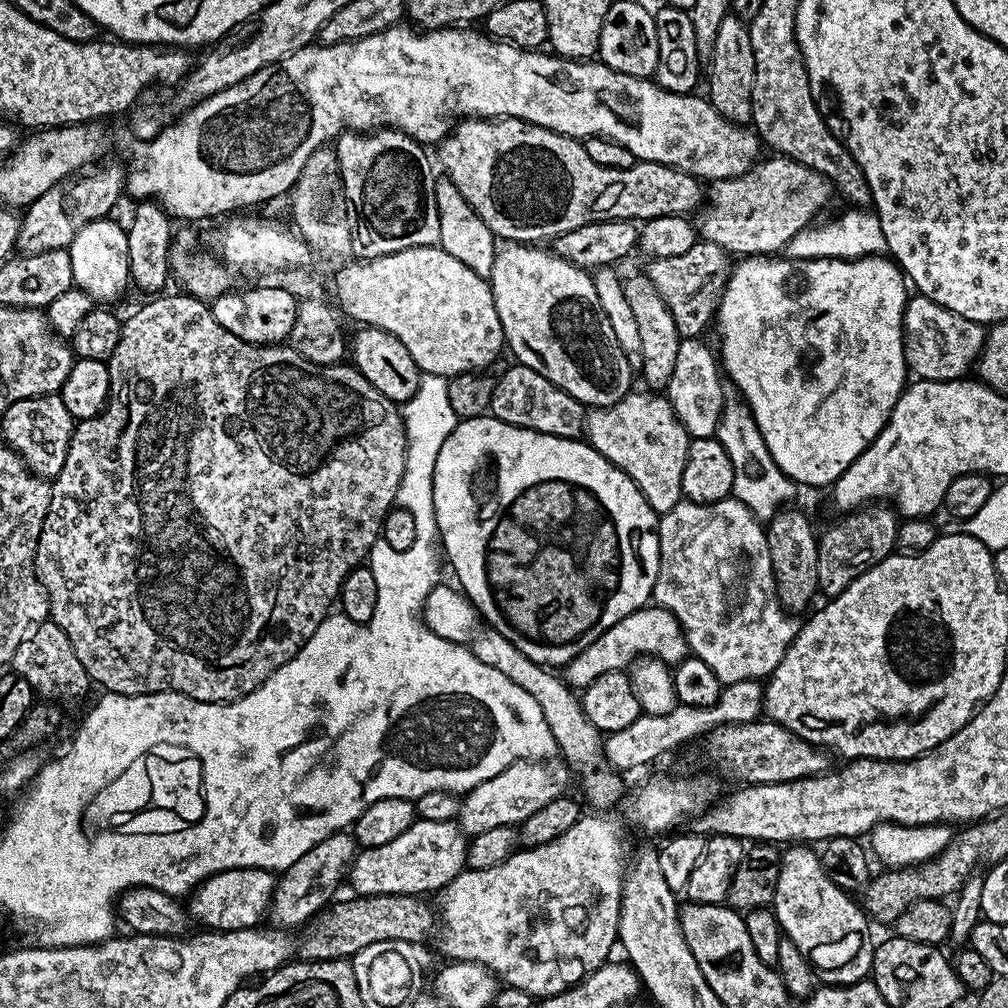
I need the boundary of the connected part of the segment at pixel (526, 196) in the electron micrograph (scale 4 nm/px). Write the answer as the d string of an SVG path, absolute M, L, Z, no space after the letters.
M513 116L507 118L469 118L459 121L451 133L440 141L438 151L440 151L440 164L444 167L443 175L450 182L454 182L454 186L458 186L458 194L462 194L462 198L466 198L466 202L470 202L470 206L476 211L478 218L482 218L482 222L486 222L486 226L490 226L492 235L504 242L544 242L544 239L547 238L548 240L560 236L566 230L578 230L578 226L586 226L590 222L602 222L603 220L647 222L663 216L692 214L692 211L695 213L701 207L706 196L701 181L688 172L658 162L646 162L645 160L631 164L628 168L598 166L598 162L594 162L594 158L590 158L590 154L586 154L583 143L577 137L564 136L561 132L551 132L548 128L531 124L529 120L519 120Z

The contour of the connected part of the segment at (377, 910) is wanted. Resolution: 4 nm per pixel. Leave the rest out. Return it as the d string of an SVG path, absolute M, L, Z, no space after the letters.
M382 894L381 896L356 896L352 900L344 900L341 904L333 903L315 917L311 925L312 933L298 944L300 960L348 960L358 954L366 946L374 942L401 940L407 944L419 945L434 932L434 908L427 904L423 895L403 896L402 894Z

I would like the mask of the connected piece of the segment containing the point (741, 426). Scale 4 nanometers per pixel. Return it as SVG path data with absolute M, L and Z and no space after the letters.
M729 399L720 415L720 425L716 427L716 439L726 446L726 454L730 454L730 462L734 462L734 486L732 496L741 500L749 508L756 519L761 522L771 520L775 512L789 505L796 496L798 485L789 478L770 458L770 450L766 450L766 442L754 422L752 412L743 399Z

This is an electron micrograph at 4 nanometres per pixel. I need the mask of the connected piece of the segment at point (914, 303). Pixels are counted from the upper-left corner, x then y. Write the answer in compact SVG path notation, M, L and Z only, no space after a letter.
M913 295L904 308L904 356L913 377L921 380L959 380L969 375L968 367L980 359L986 335L985 325L970 322L930 298Z

